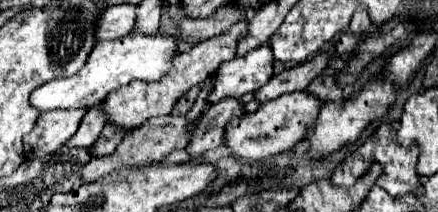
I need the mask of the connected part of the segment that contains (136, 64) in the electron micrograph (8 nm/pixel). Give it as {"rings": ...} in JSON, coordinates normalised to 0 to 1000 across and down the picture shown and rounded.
{"rings":[[[295,156],[263,193],[226,193],[221,222],[208,241],[194,316],[153,373],[121,373],[98,401],[89,401],[71,439],[71,486],[94,533],[116,514],[176,514],[176,505],[212,505],[217,486],[231,486],[249,429],[263,429],[272,410],[285,410],[295,382],[358,382],[386,335],[386,297],[409,259],[404,222],[409,175],[381,165],[381,156]]]}

